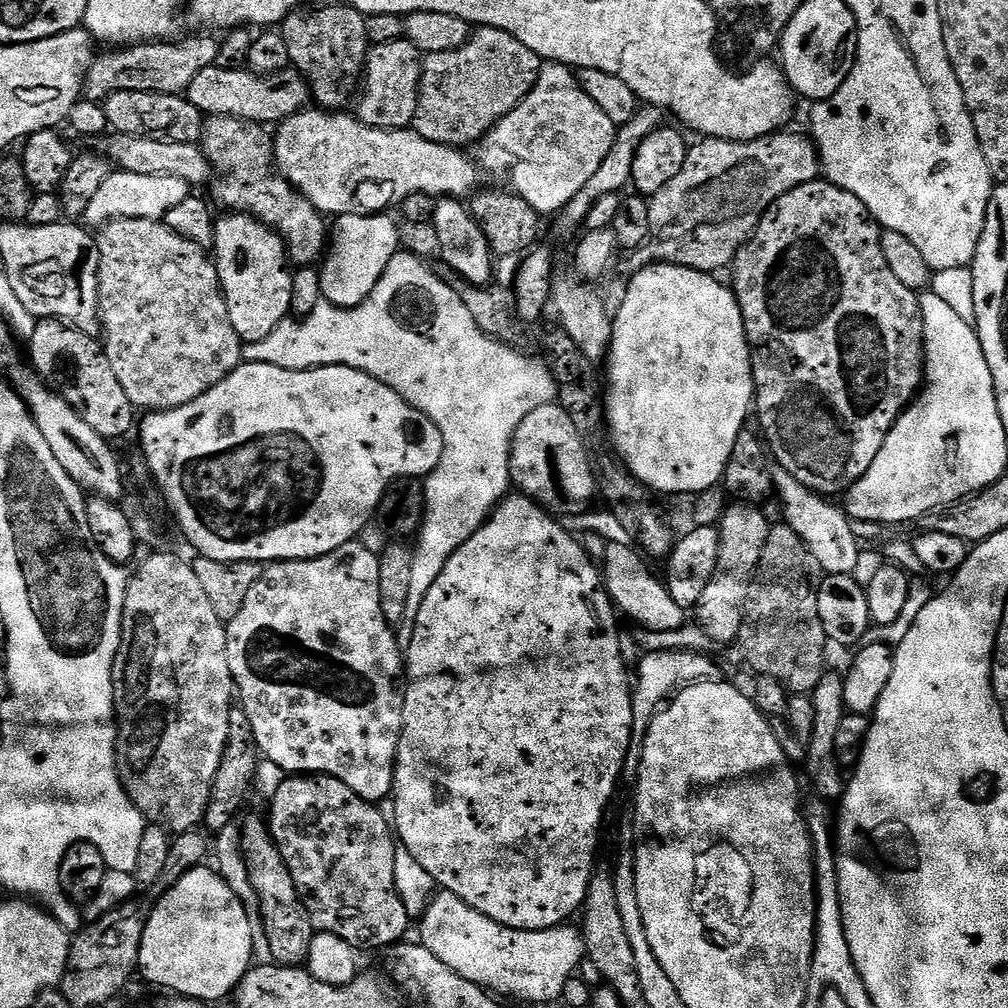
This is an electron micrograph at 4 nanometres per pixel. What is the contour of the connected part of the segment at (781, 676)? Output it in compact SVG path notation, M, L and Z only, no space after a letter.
M777 524L769 531L748 591L738 645L756 676L774 678L792 694L811 694L824 677L824 655L830 647L818 614L818 594L826 574L806 542L787 524Z

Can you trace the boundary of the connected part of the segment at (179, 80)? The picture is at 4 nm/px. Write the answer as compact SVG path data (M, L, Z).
M200 35L204 36L198 36L182 44L141 42L112 50L116 52L97 55L84 76L83 99L103 102L110 94L118 94L122 90L146 90L175 96L187 93L190 82L194 82L194 78L198 78L202 70L215 65L221 46L221 41L212 37L215 35Z

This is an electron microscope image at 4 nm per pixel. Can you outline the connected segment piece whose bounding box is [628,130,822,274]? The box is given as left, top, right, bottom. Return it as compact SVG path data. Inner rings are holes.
M781 130L774 132L770 136L763 136L757 140L713 140L711 138L701 139L701 144L693 143L689 147L686 154L686 162L682 162L682 170L678 170L675 178L670 178L670 182L666 182L666 186L662 186L662 190L658 190L658 194L654 194L648 200L648 209L650 210L650 234L645 244L635 249L631 253L632 256L628 260L629 273L635 274L647 266L647 264L677 264L683 268L693 268L699 272L707 272L709 274L719 273L719 268L727 269L732 261L736 259L738 250L752 236L752 231L758 226L758 222L764 217L764 211L768 209L772 203L778 198L782 198L782 194L790 194L790 190L794 190L798 186L802 186L806 182L817 179L821 175L820 153L816 151L815 143L807 135L799 136L796 132L788 132L789 130Z

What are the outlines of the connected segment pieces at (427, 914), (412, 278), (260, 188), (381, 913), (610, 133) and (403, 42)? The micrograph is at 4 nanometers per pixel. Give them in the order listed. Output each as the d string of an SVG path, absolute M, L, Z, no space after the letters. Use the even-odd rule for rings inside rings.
M443 890L437 891L432 897L432 904L424 912L419 924L419 943L430 950L430 954L434 954L438 962L446 962L446 966L450 966L454 974L462 974L466 982L474 982L497 997L509 996L510 999L521 1000L524 1004L552 1004L556 999L559 1001L566 990L566 982L577 975L576 967L580 963L583 965L586 960L584 937L579 927L561 926L527 932L521 928L502 926L462 902L462 898Z
M405 250L390 258L373 292L356 308L336 308L322 302L303 319L289 318L274 326L262 342L243 345L242 356L249 364L269 364L295 372L326 366L350 366L362 370L390 386L390 390L426 414L426 418L444 433L442 458L423 481L424 522L418 533L420 541L414 544L412 584L405 617L395 629L396 641L403 652L408 651L413 642L422 598L426 598L430 586L438 582L438 574L442 574L446 562L450 562L452 555L487 522L497 504L509 495L512 484L510 450L518 426L522 426L526 414L538 410L538 406L557 403L558 385L553 369L540 360L527 360L516 351L520 350L485 334L478 322L474 322L474 314L466 310L466 302L462 302L455 287L435 276L414 253Z
M209 116L204 122L202 147L204 155L208 157L208 163L219 172L211 185L211 199L217 205L220 203L228 212L242 212L252 216L279 233L286 241L288 259L293 265L312 266L317 263L316 259L319 261L325 255L326 241L330 236L329 225L324 225L325 217L304 195L274 171L274 136L265 125L233 116Z
M296 774L291 778L284 778L284 781L277 786L276 793L272 796L272 809L268 812L268 820L266 819L266 827L271 832L272 841L278 846L278 850L290 870L290 878L294 878L294 886L298 890L300 901L306 906L313 929L326 934L338 934L338 938L350 942L357 950L364 950L364 948L387 950L392 945L401 943L407 937L404 935L407 934L408 923L410 923L408 911L406 906L402 906L402 898L398 894L394 882L394 850L398 840L394 835L394 828L389 817L387 820L376 808L379 807L373 801L363 800L358 794L354 794L354 790L350 790L350 786L346 786L346 782L342 782L338 778L319 774Z
M548 62L541 67L538 82L530 94L526 94L523 102L510 110L510 114L499 120L479 141L480 164L488 172L495 168L508 168L508 176L512 179L511 191L521 196L537 214L559 214L566 202L570 202L586 182L590 182L598 166L602 166L606 154L610 154L610 146L614 146L617 127L592 99L586 98L586 90L582 90L573 69L567 64Z
M406 38L373 45L368 51L362 91L355 101L356 119L368 128L388 131L408 128L417 113L422 68L420 53Z

